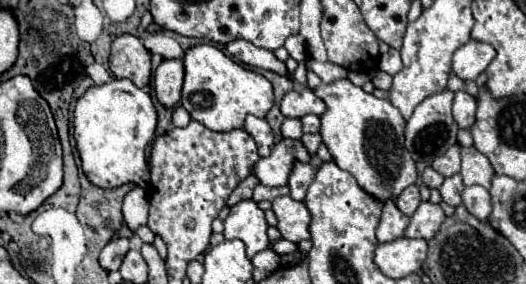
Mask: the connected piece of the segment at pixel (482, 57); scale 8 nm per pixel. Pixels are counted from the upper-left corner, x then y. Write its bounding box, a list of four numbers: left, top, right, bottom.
[452,40,496,80]

